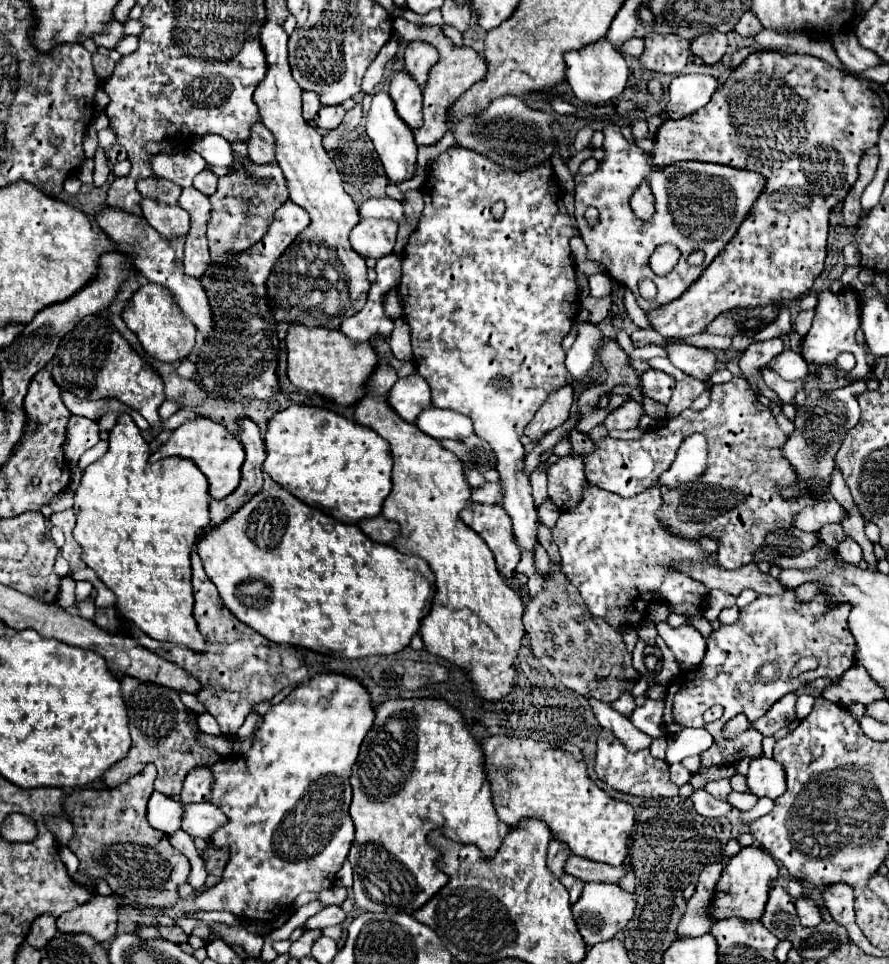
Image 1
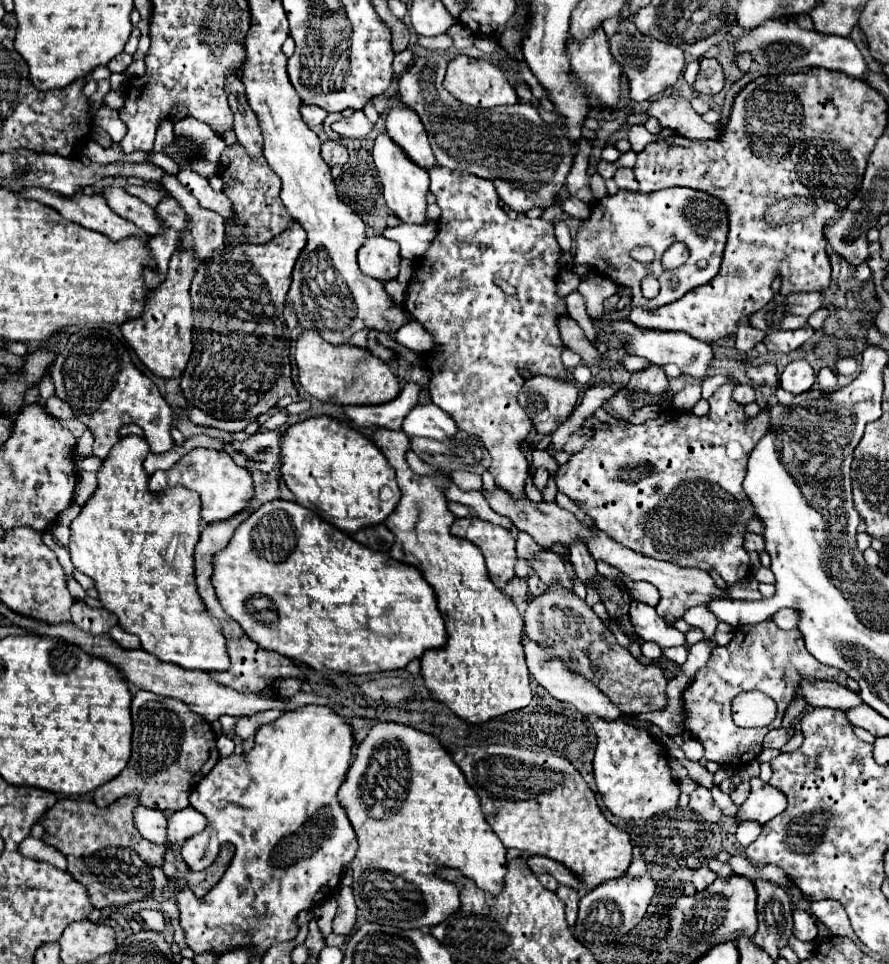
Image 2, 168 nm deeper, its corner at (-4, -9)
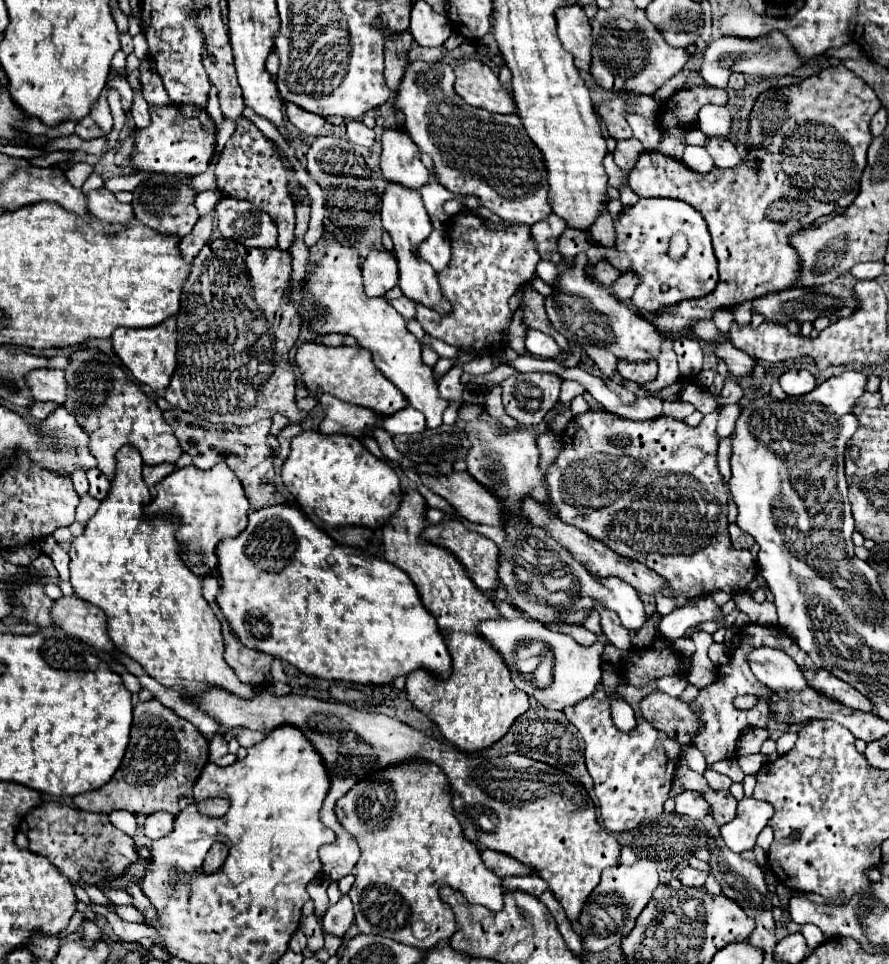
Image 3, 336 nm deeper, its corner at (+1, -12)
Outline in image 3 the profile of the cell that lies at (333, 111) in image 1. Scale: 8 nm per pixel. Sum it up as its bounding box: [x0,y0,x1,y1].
[346,122,374,148]

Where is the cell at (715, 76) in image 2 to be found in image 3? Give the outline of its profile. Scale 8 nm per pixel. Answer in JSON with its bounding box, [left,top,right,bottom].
[656,86,728,160]

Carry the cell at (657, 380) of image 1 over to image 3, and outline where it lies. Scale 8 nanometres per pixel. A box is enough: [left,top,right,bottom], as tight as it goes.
[618,360,658,384]

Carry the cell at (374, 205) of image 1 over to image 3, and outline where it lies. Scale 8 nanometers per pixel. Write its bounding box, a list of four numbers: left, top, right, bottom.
[418,230,452,272]

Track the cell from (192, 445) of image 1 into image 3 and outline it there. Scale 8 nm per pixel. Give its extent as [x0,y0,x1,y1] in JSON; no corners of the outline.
[146,464,248,578]

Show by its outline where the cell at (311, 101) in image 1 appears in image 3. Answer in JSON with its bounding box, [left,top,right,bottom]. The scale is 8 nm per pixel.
[286,104,324,136]

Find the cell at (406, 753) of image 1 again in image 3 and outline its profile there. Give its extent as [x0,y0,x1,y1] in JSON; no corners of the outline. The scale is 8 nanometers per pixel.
[336,762,502,948]

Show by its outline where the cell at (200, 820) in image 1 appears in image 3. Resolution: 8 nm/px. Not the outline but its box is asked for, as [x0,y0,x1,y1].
[142,812,174,840]

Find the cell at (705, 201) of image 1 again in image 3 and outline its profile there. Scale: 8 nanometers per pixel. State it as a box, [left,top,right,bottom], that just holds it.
[616,198,718,312]

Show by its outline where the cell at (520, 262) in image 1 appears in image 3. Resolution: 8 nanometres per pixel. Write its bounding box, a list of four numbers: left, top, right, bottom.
[416,212,540,354]

